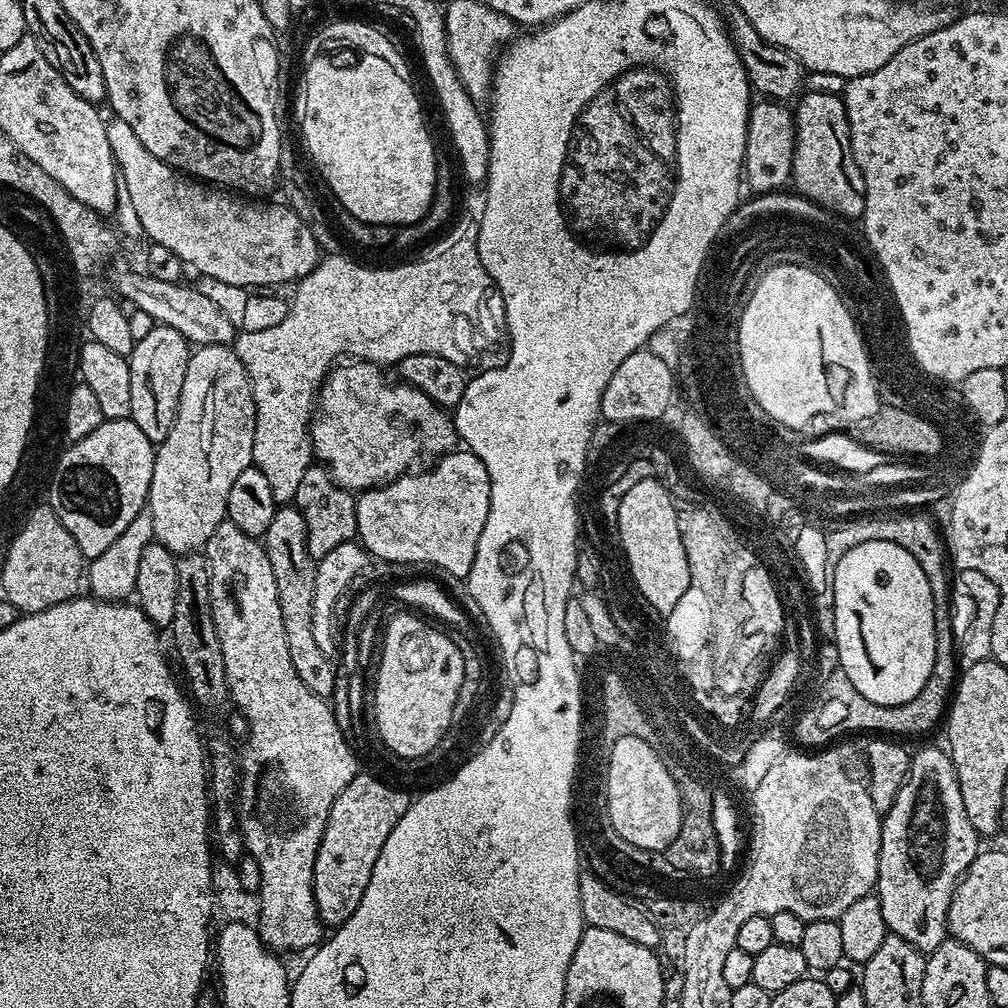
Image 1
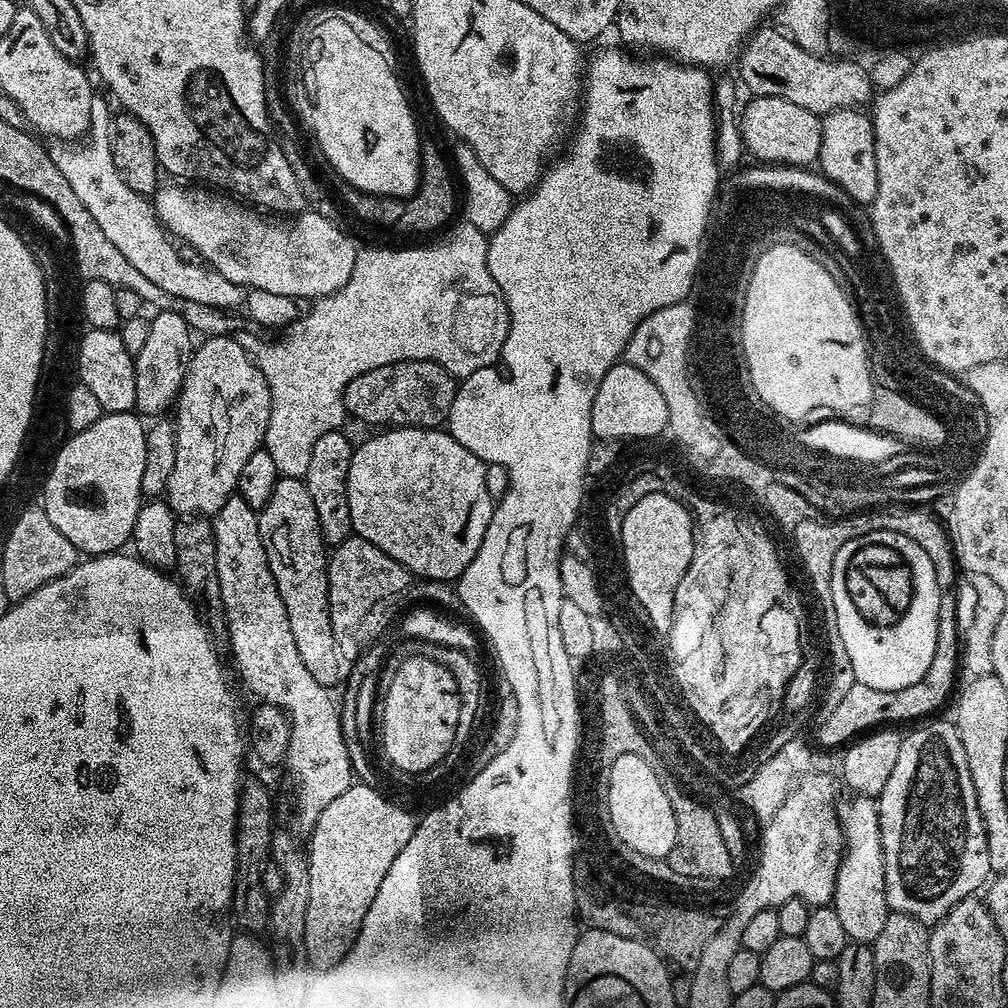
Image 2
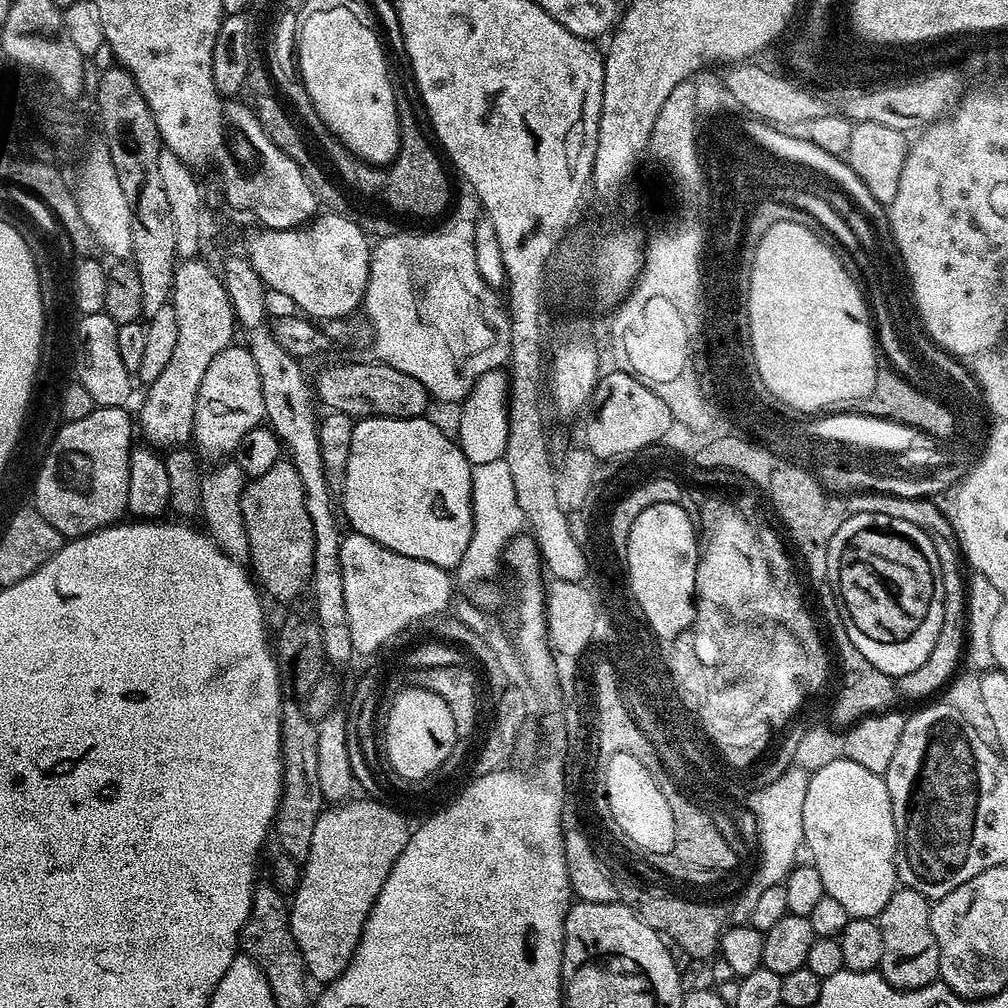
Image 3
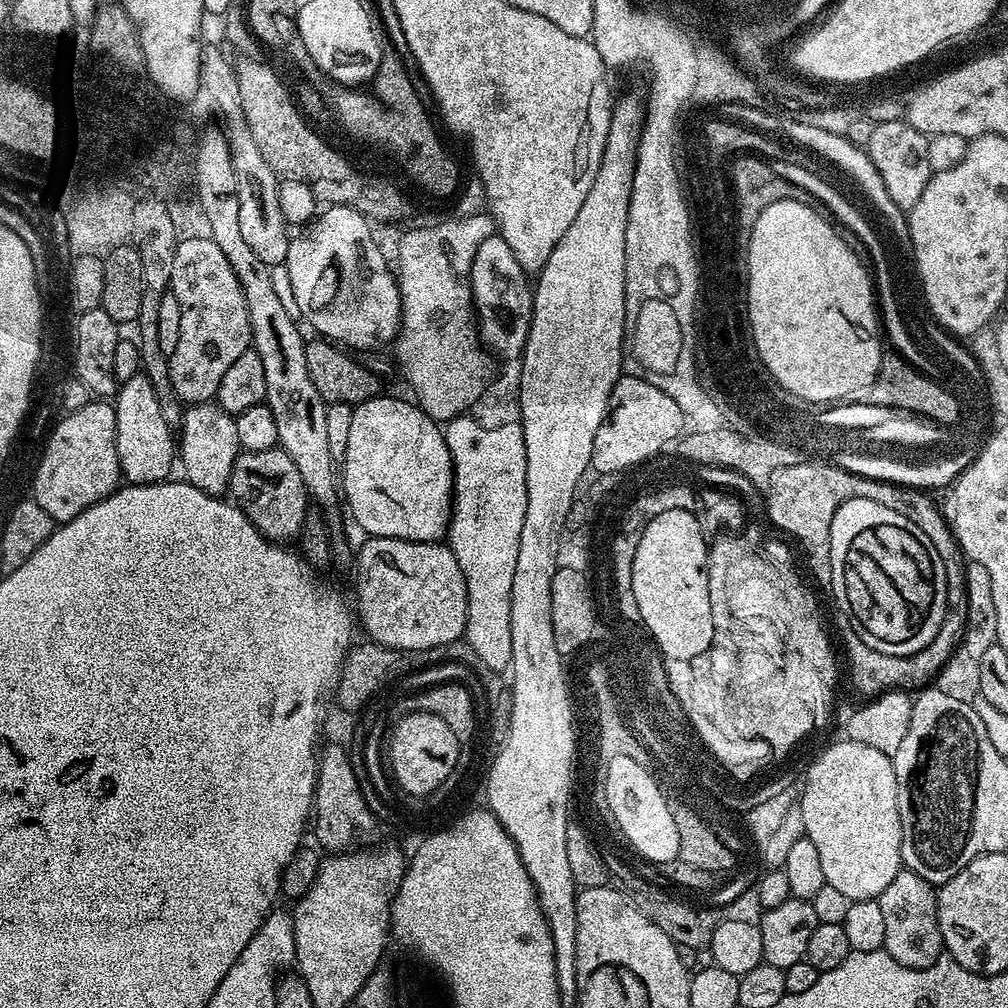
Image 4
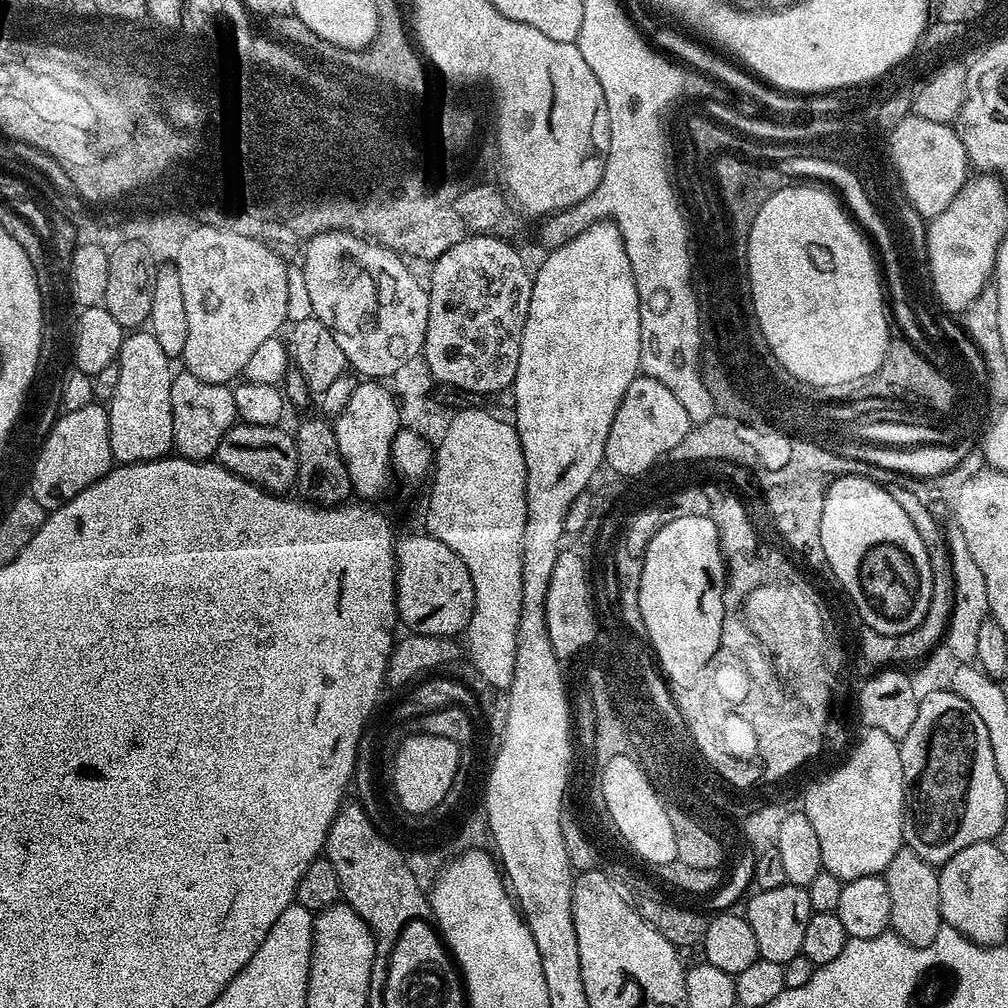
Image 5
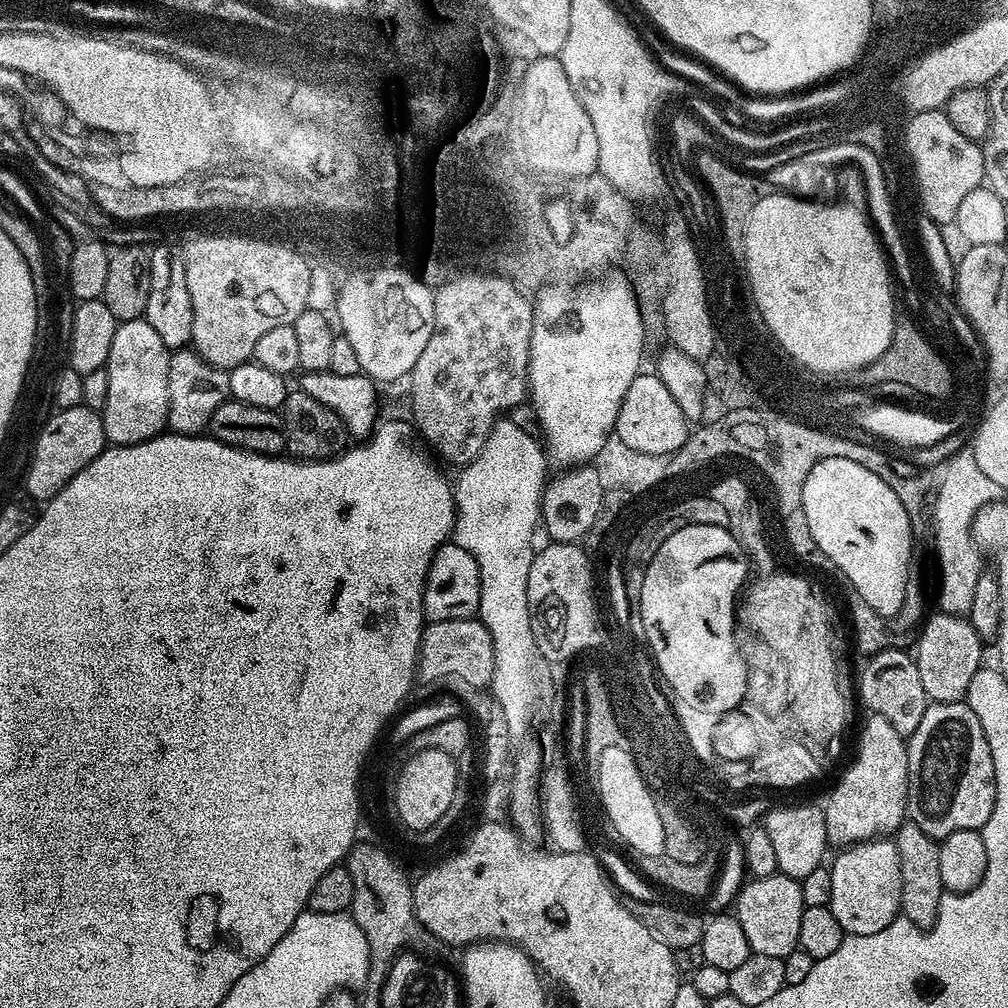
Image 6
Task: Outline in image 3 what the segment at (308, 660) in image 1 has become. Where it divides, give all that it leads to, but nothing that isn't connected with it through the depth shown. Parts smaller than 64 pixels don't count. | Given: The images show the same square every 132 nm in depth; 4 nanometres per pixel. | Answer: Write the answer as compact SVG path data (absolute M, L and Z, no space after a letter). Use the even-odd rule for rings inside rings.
M281 458L277 464L270 466L270 470L266 470L266 474L253 476L245 483L242 518L246 522L248 560L259 587L267 595L269 592L280 604L294 603L303 592L305 595L309 591L312 582L314 526L310 524L310 514L306 512L306 494L302 490L302 478L298 478L298 470L291 460Z

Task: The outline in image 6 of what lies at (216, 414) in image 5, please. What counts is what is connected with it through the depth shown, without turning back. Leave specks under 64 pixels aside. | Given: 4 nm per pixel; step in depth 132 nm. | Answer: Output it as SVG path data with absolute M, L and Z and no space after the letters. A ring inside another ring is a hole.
M191 347L173 351L168 357L168 428L178 436L198 436L207 429L214 410L229 399L228 372L203 360Z

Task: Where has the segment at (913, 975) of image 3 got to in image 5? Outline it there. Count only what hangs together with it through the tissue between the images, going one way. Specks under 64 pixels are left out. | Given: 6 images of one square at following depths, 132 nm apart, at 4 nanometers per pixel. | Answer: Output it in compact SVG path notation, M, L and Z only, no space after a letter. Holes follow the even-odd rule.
M901 846L898 854L890 858L890 866L883 873L886 890L890 890L890 928L910 946L925 948L938 938L942 921L940 918L940 873L930 862L918 858L914 850Z

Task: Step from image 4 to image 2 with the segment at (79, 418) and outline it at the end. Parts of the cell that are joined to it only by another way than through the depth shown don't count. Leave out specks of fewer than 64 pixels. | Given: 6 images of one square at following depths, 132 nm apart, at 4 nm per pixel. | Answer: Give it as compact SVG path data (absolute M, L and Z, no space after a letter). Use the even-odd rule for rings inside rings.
M135 411L130 412L110 412L100 417L98 422L94 422L94 426L90 426L86 430L69 435L67 439L59 445L57 450L56 472L52 472L51 478L48 480L48 499L46 510L46 518L50 518L50 522L54 522L54 526L58 526L58 530L62 530L62 534L66 534L66 538L70 538L70 542L76 548L77 553L83 554L85 557L104 556L107 552L119 552L127 545L132 538L134 530L134 518L138 518L138 510L142 503L142 470L146 470L146 438L144 437L146 424L143 419Z

